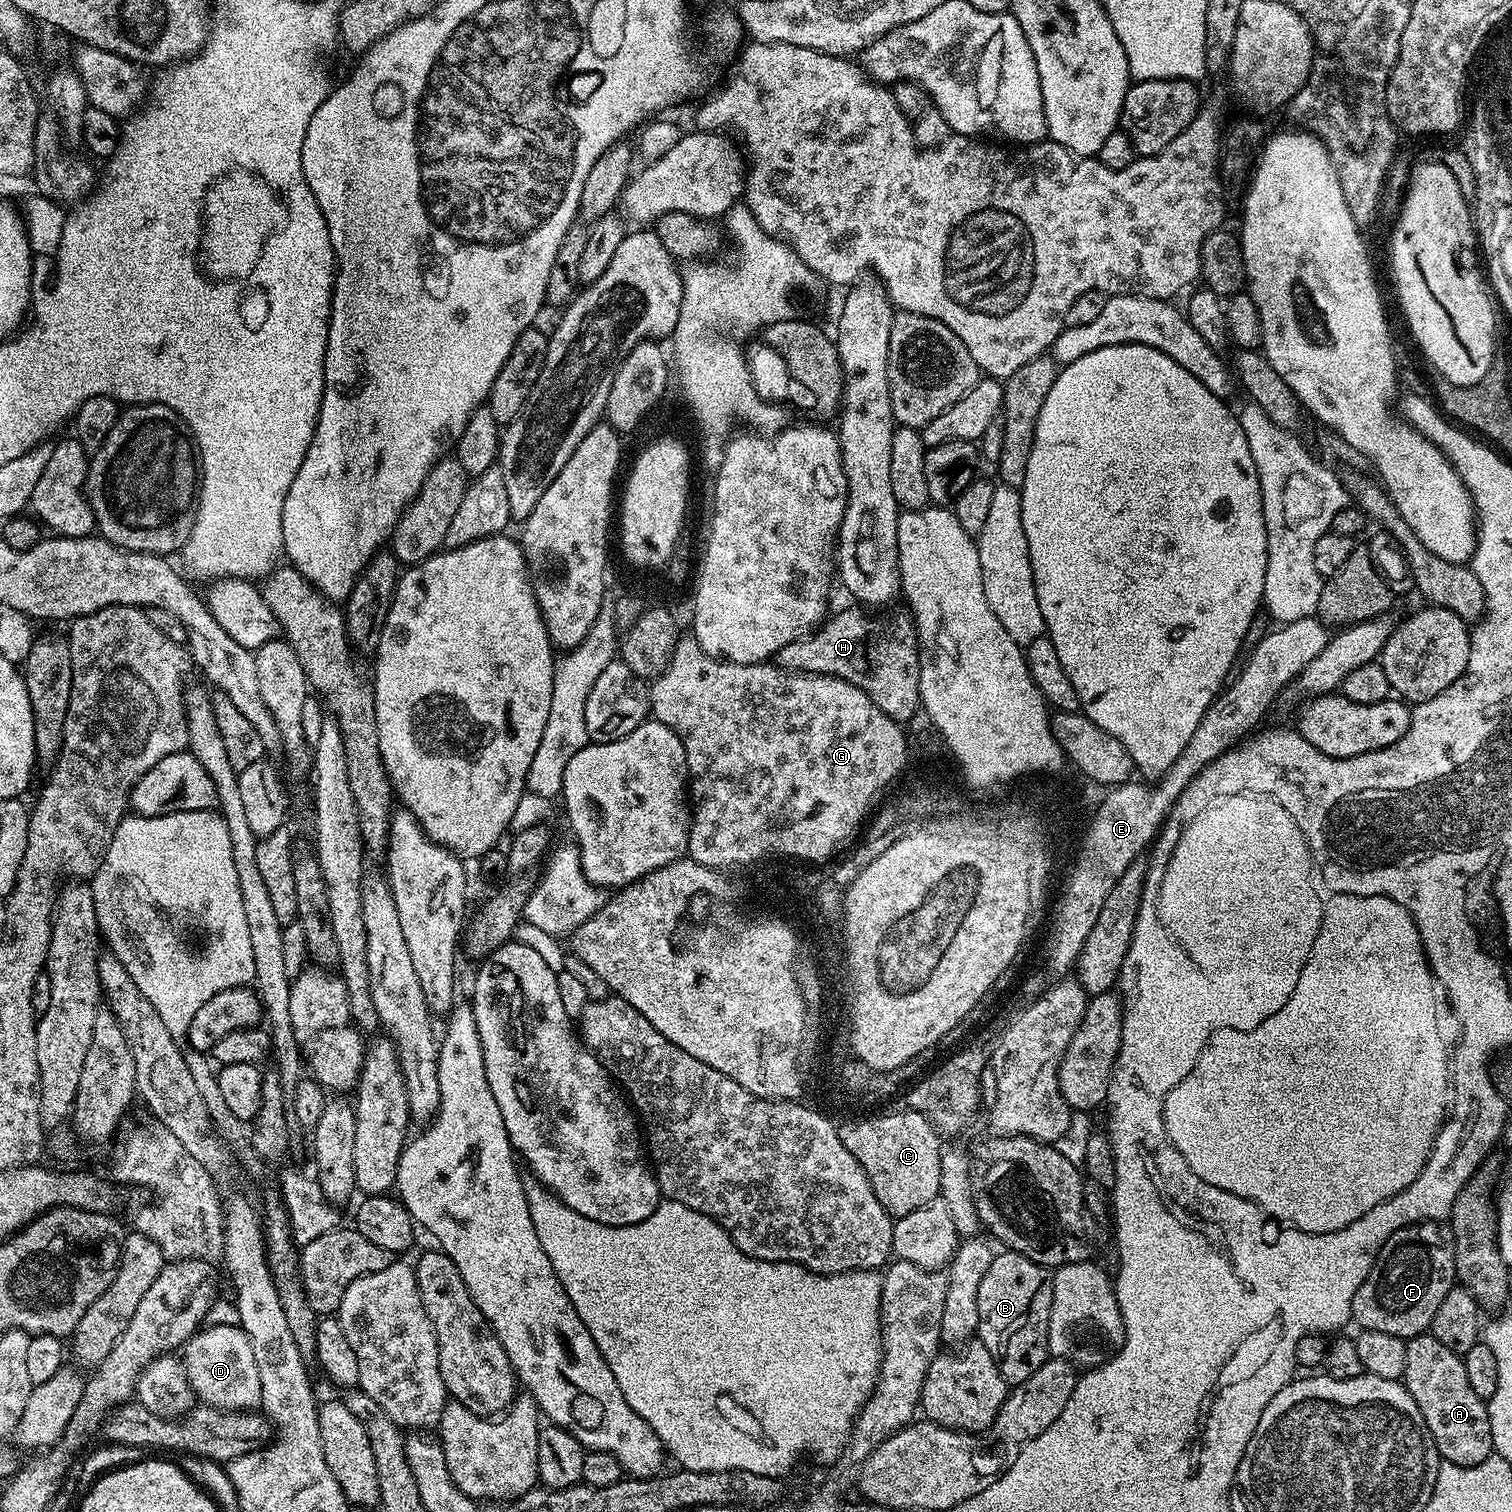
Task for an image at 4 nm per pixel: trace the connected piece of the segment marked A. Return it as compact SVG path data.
M1430 1334L1413 1336L1406 1343L1406 1370L1402 1383L1410 1398L1418 1402L1418 1410L1422 1410L1422 1418L1426 1418L1441 1461L1458 1466L1478 1466L1493 1455L1488 1406L1470 1387L1461 1353L1450 1350L1450 1346L1442 1346L1442 1342Z

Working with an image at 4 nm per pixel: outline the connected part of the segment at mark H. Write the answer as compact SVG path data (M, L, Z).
M856 606L844 608L840 613L829 615L819 628L804 637L795 640L776 653L774 660L779 667L788 669L789 672L813 672L823 676L837 676L854 686L861 688L892 720L897 722L911 722L921 711L920 702L920 642L916 638L916 625L913 624L911 615L896 616L884 632L868 632L868 620L863 616L861 609Z

